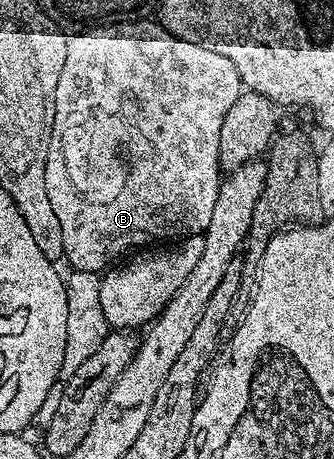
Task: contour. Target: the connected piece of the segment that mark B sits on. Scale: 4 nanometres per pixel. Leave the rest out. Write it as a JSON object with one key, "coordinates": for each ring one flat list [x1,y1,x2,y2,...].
{"coordinates":[[88,28,83,32,73,33,68,39,66,64,62,64,62,76,58,76,56,107,52,117,52,139,48,145,48,159,44,169,46,196,50,200,50,208,62,232,64,258,72,265,73,271,100,272,111,267,121,256,137,248,163,243,160,242,163,238,179,240,192,234,204,234,214,213,222,181,220,165,222,122,226,120,226,114,230,112,230,108,234,108,234,100,238,100,242,92,240,67,233,58,224,53,223,49,182,40,163,28,157,29,157,34,115,34,112,30,104,29,108,28]]}

